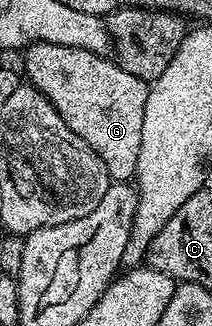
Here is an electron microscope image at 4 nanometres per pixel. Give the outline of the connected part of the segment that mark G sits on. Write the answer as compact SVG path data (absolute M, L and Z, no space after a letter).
M31 43L24 55L29 86L41 91L56 113L64 117L68 129L98 154L111 180L133 180L140 158L144 107L150 91L147 80L132 77L113 58L79 47Z

